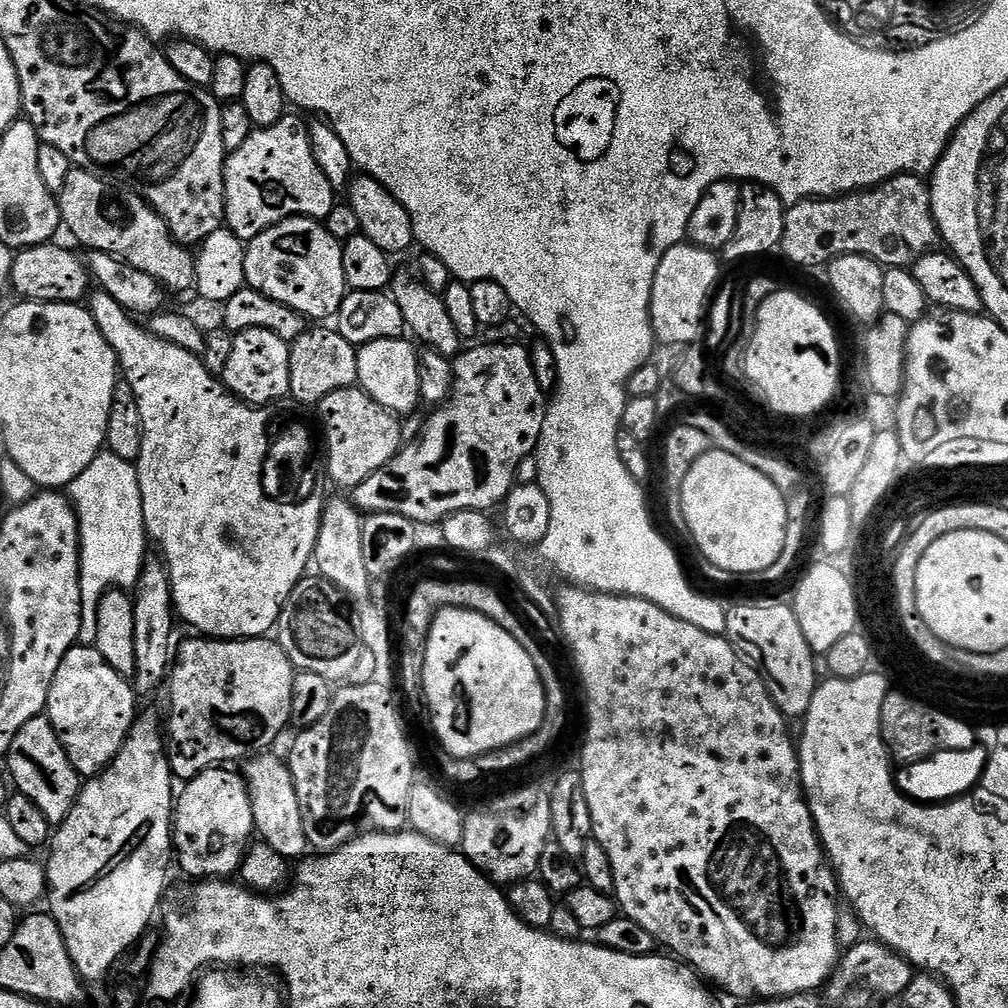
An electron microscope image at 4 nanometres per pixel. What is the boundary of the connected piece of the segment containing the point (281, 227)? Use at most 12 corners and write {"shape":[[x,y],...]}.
{"shape":[[306,216],[247,241],[247,287],[312,322],[350,289],[342,244]]}

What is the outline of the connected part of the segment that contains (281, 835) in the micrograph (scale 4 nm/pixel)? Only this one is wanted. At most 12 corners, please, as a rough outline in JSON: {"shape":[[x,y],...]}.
{"shape":[[272,755],[242,768],[256,832],[278,854],[309,846],[294,778]]}

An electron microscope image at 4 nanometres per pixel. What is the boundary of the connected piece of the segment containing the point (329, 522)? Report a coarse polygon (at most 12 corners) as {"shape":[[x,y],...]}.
{"shape":[[344,494],[327,497],[314,568],[349,601],[374,577],[364,521]]}

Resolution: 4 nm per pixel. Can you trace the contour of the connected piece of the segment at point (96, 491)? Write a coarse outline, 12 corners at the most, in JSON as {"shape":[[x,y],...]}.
{"shape":[[104,450],[66,489],[80,523],[80,638],[144,568],[133,461]]}

